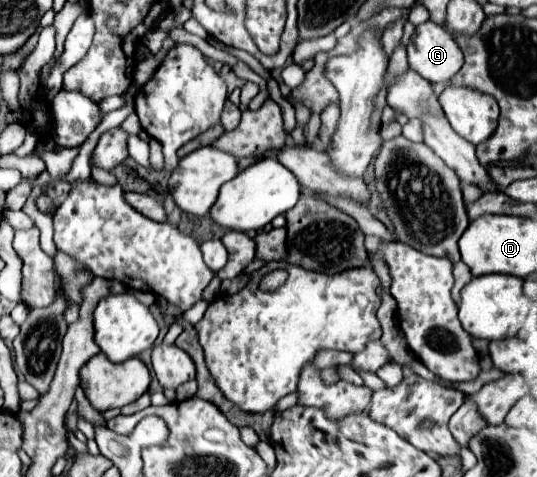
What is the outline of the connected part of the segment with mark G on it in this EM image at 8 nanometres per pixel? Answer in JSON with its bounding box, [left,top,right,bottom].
[407,21,463,83]

